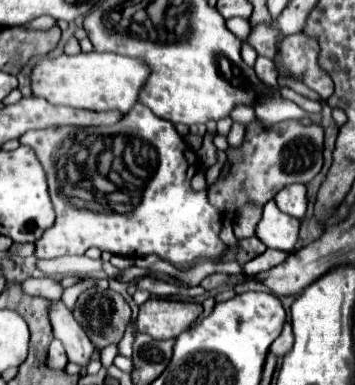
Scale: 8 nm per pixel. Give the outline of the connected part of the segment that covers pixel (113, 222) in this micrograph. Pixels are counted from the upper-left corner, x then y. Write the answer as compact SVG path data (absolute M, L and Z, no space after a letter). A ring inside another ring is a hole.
M136 103L132 111L128 111L124 119L112 127L46 127L28 131L18 141L36 153L42 169L46 171L50 199L56 211L56 223L34 243L34 257L54 259L64 255L84 255L86 249L98 247L102 251L110 251L112 255L132 259L158 255L160 259L178 265L192 265L200 257L212 259L212 263L220 261L226 249L218 237L222 229L222 215L210 205L206 191L196 193L190 187L190 179L196 173L192 169L192 159L196 159L196 153L186 149L184 139L176 133L172 123L156 117L152 111L148 111L148 107ZM102 153L110 155L110 167L104 177L114 185L114 191L100 191L94 183L96 173L100 173L98 161Z

